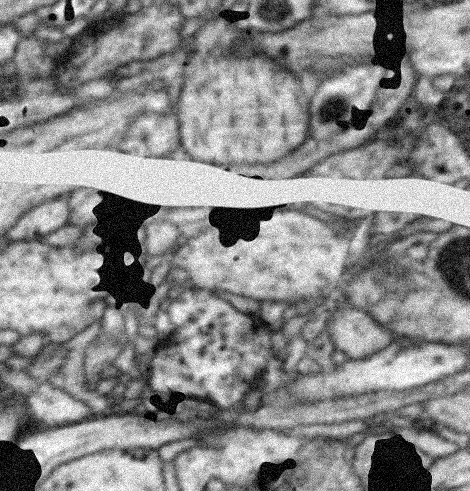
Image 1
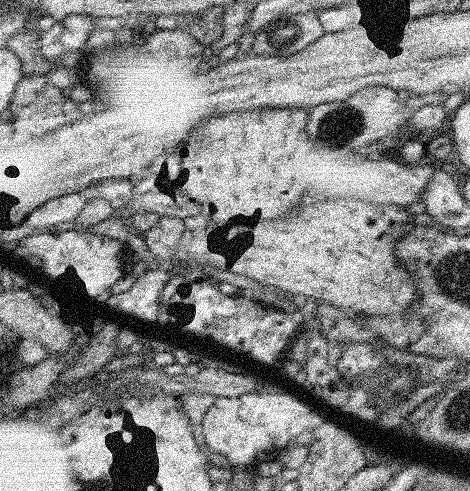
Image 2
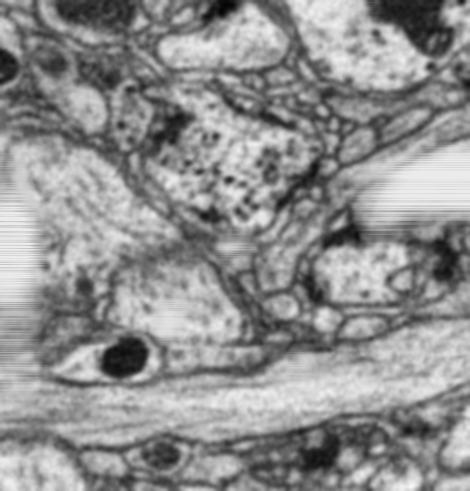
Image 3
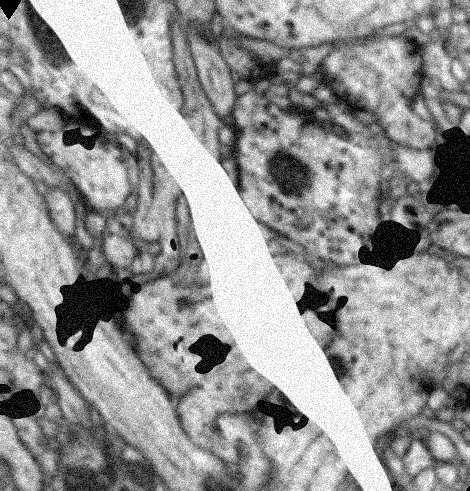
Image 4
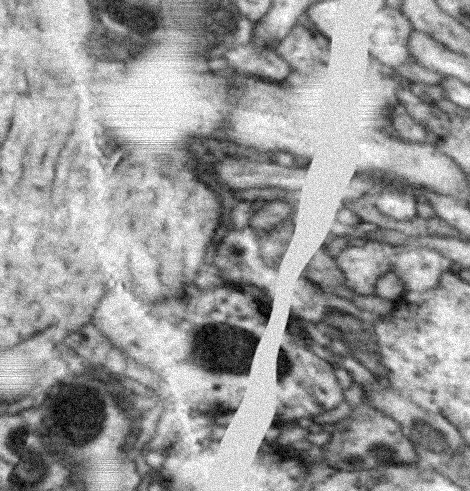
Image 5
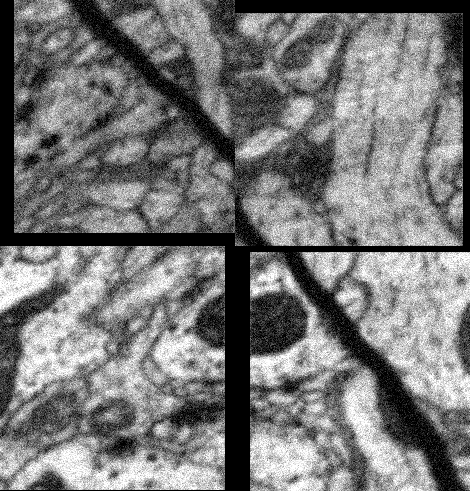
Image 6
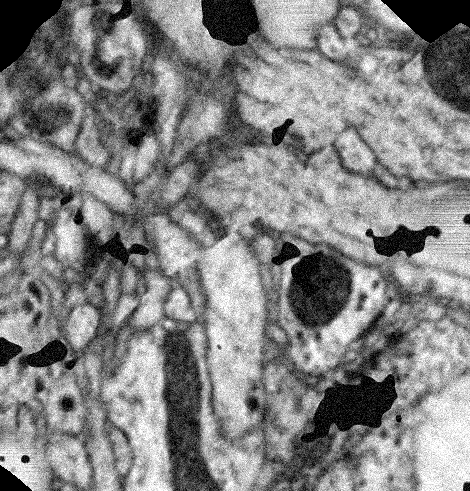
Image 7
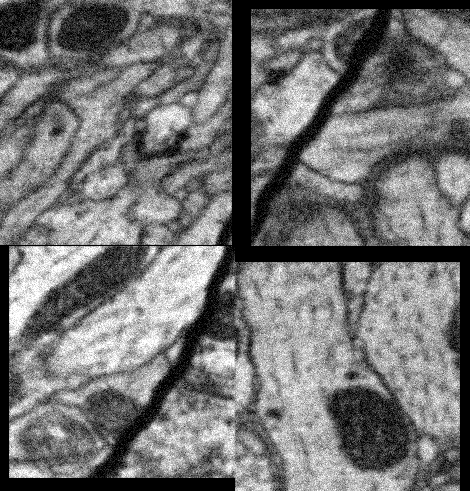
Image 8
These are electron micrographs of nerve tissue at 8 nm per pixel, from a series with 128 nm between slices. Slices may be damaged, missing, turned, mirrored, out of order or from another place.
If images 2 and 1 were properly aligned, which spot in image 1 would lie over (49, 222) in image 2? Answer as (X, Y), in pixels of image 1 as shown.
(47, 230)

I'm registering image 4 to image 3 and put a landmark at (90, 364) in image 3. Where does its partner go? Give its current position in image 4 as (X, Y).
(264, 475)

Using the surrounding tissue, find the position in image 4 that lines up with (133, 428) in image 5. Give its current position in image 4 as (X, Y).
(425, 136)

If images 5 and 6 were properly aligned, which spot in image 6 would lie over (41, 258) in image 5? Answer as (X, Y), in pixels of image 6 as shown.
(411, 302)

